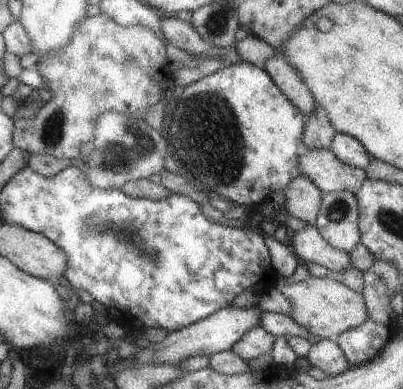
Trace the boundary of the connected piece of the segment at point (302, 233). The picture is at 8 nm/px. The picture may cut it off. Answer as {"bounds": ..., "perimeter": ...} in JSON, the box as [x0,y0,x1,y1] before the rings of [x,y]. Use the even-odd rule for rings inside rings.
{"bounds":[290,222,350,270],"perimeter":[[[307,222],[301,230],[294,232],[290,246],[300,260],[321,264],[328,270],[345,270],[350,264],[349,253],[333,248],[325,242],[319,229],[312,222]]]}

